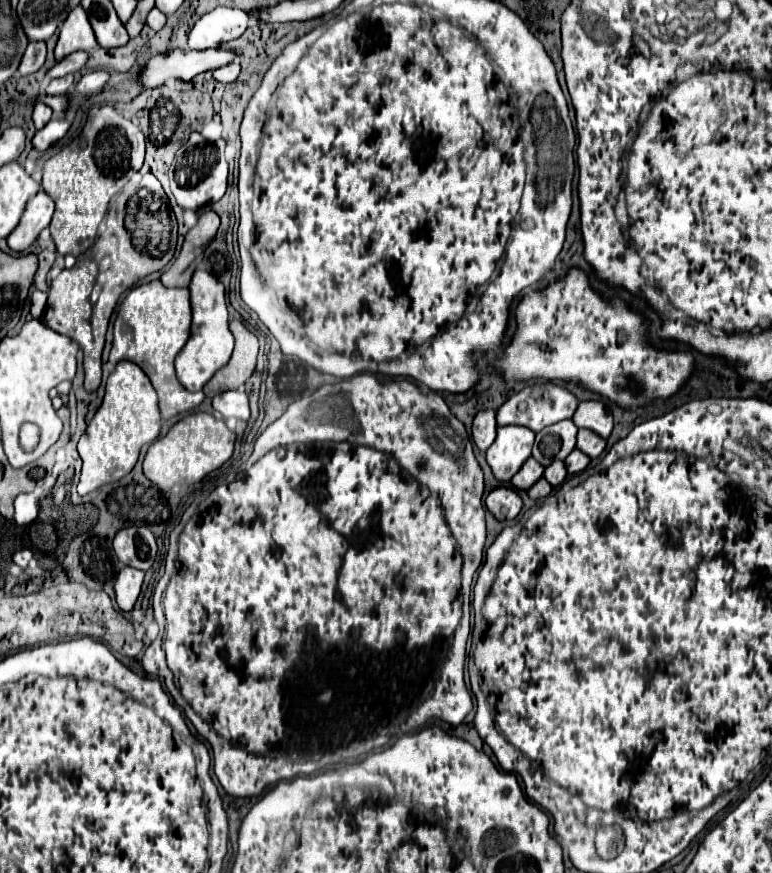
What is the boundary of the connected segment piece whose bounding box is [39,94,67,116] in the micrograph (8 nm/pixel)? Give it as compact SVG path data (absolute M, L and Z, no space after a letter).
M63 94L63 96L39 96L45 104L49 104L51 108L53 108L53 112L55 112L55 116L63 116L65 114L65 106L67 106L67 94Z

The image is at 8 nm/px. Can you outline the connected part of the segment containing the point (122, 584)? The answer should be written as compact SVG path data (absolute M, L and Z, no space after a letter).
M123 568L117 576L115 582L115 594L117 594L117 604L121 610L129 612L141 592L141 584L143 584L143 572L137 568Z

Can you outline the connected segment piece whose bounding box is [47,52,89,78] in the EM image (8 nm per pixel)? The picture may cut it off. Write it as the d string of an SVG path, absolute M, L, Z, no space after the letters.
M73 52L73 54L65 56L65 60L57 62L57 64L47 72L47 76L49 76L49 78L61 78L61 76L67 76L67 74L75 74L75 72L79 72L79 70L85 68L87 60L89 60L89 54L87 54L87 52Z

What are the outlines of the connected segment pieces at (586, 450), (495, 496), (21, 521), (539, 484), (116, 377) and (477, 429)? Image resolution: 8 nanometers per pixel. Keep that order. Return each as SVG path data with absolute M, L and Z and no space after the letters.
M581 428L577 434L577 448L583 454L587 454L589 458L597 458L605 448L605 440L601 436L597 436L595 432Z
M495 488L485 500L487 510L497 520L513 520L521 510L521 498L513 488Z
M19 494L15 498L15 522L19 526L31 524L39 514L39 498L31 494Z
M541 478L541 480L537 480L529 490L527 490L527 494L529 494L529 498L533 498L533 500L539 500L539 498L545 498L545 496L549 496L549 492L551 492L551 484L545 480L545 478Z
M129 360L117 364L105 386L105 398L89 422L85 434L79 440L79 456L83 460L83 472L77 486L81 496L97 490L103 484L121 480L127 476L143 444L153 442L161 430L161 414L157 408L157 394L147 378L147 374Z
M483 410L475 416L473 420L473 430L471 430L471 436L473 436L473 442L475 446L485 452L493 440L495 440L495 430L497 430L497 424L495 424L495 410Z

